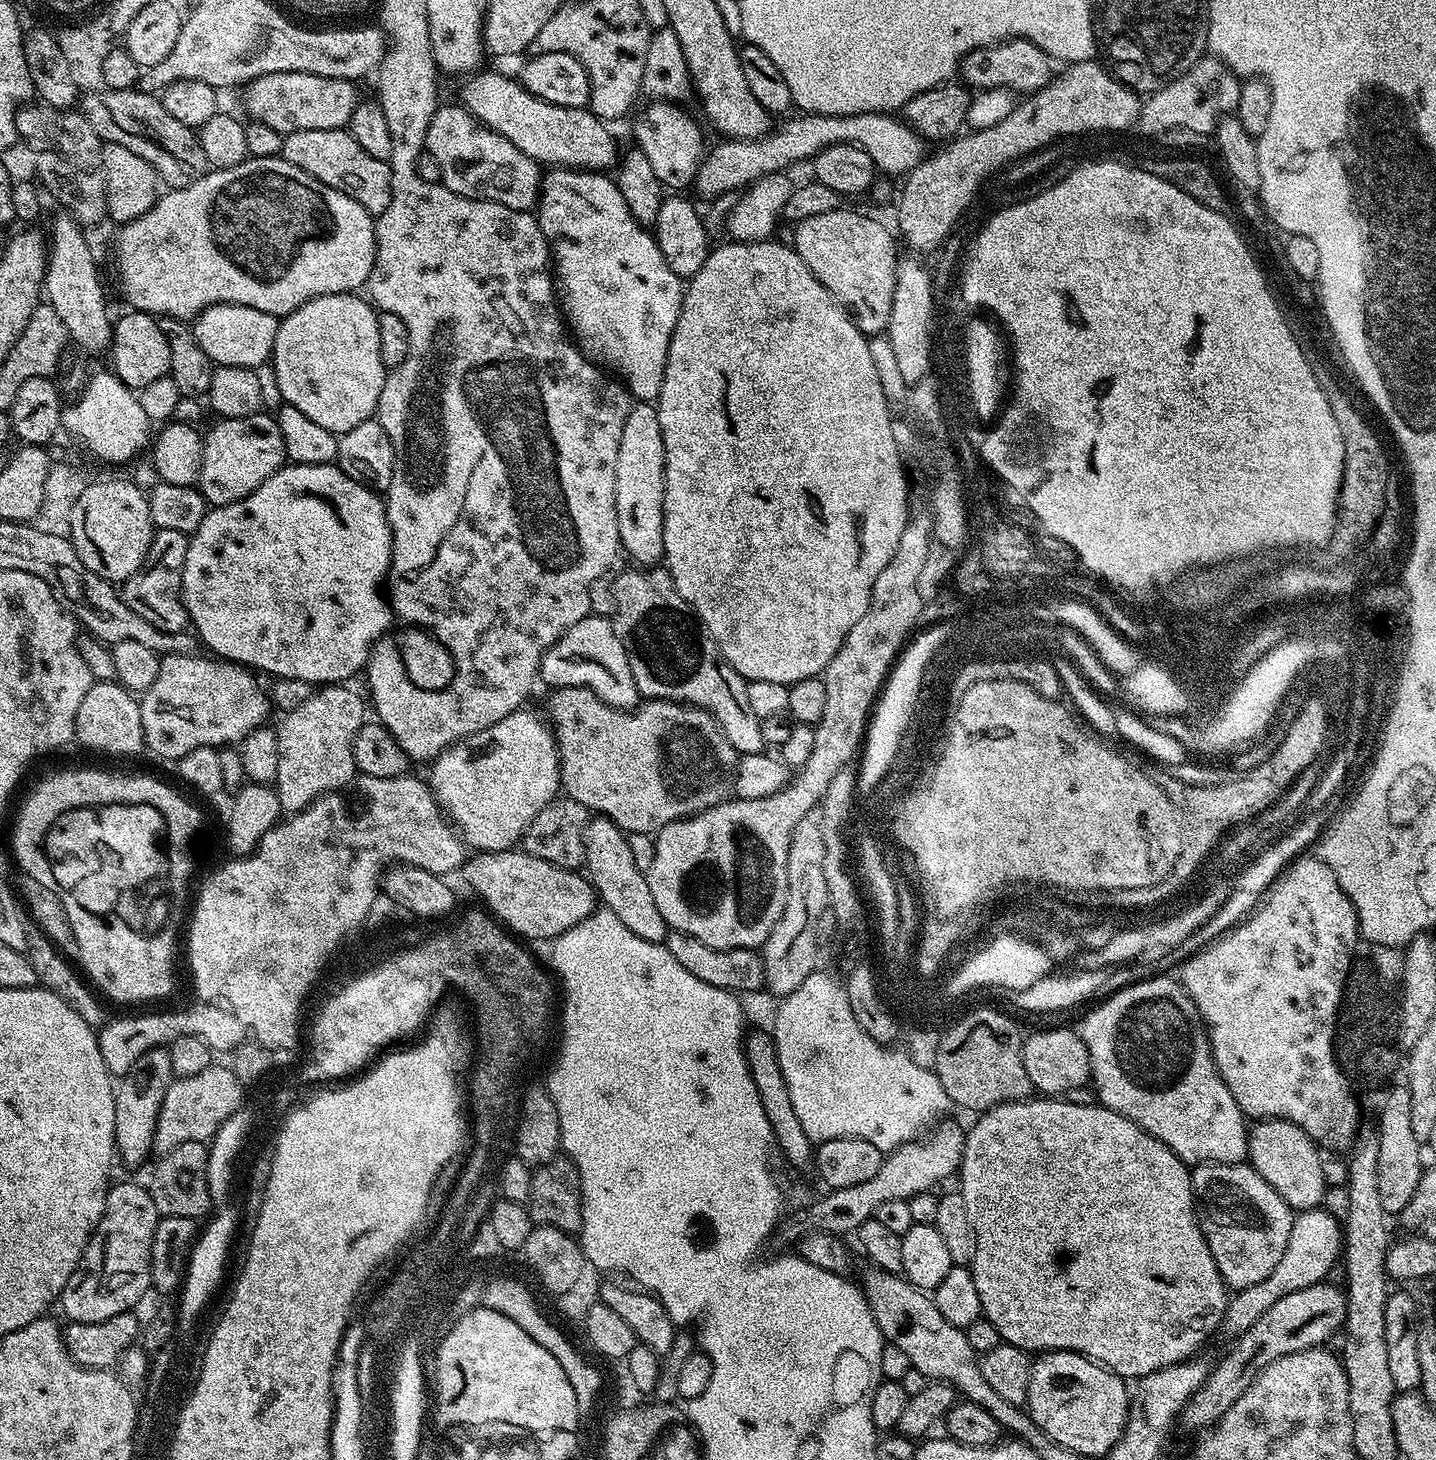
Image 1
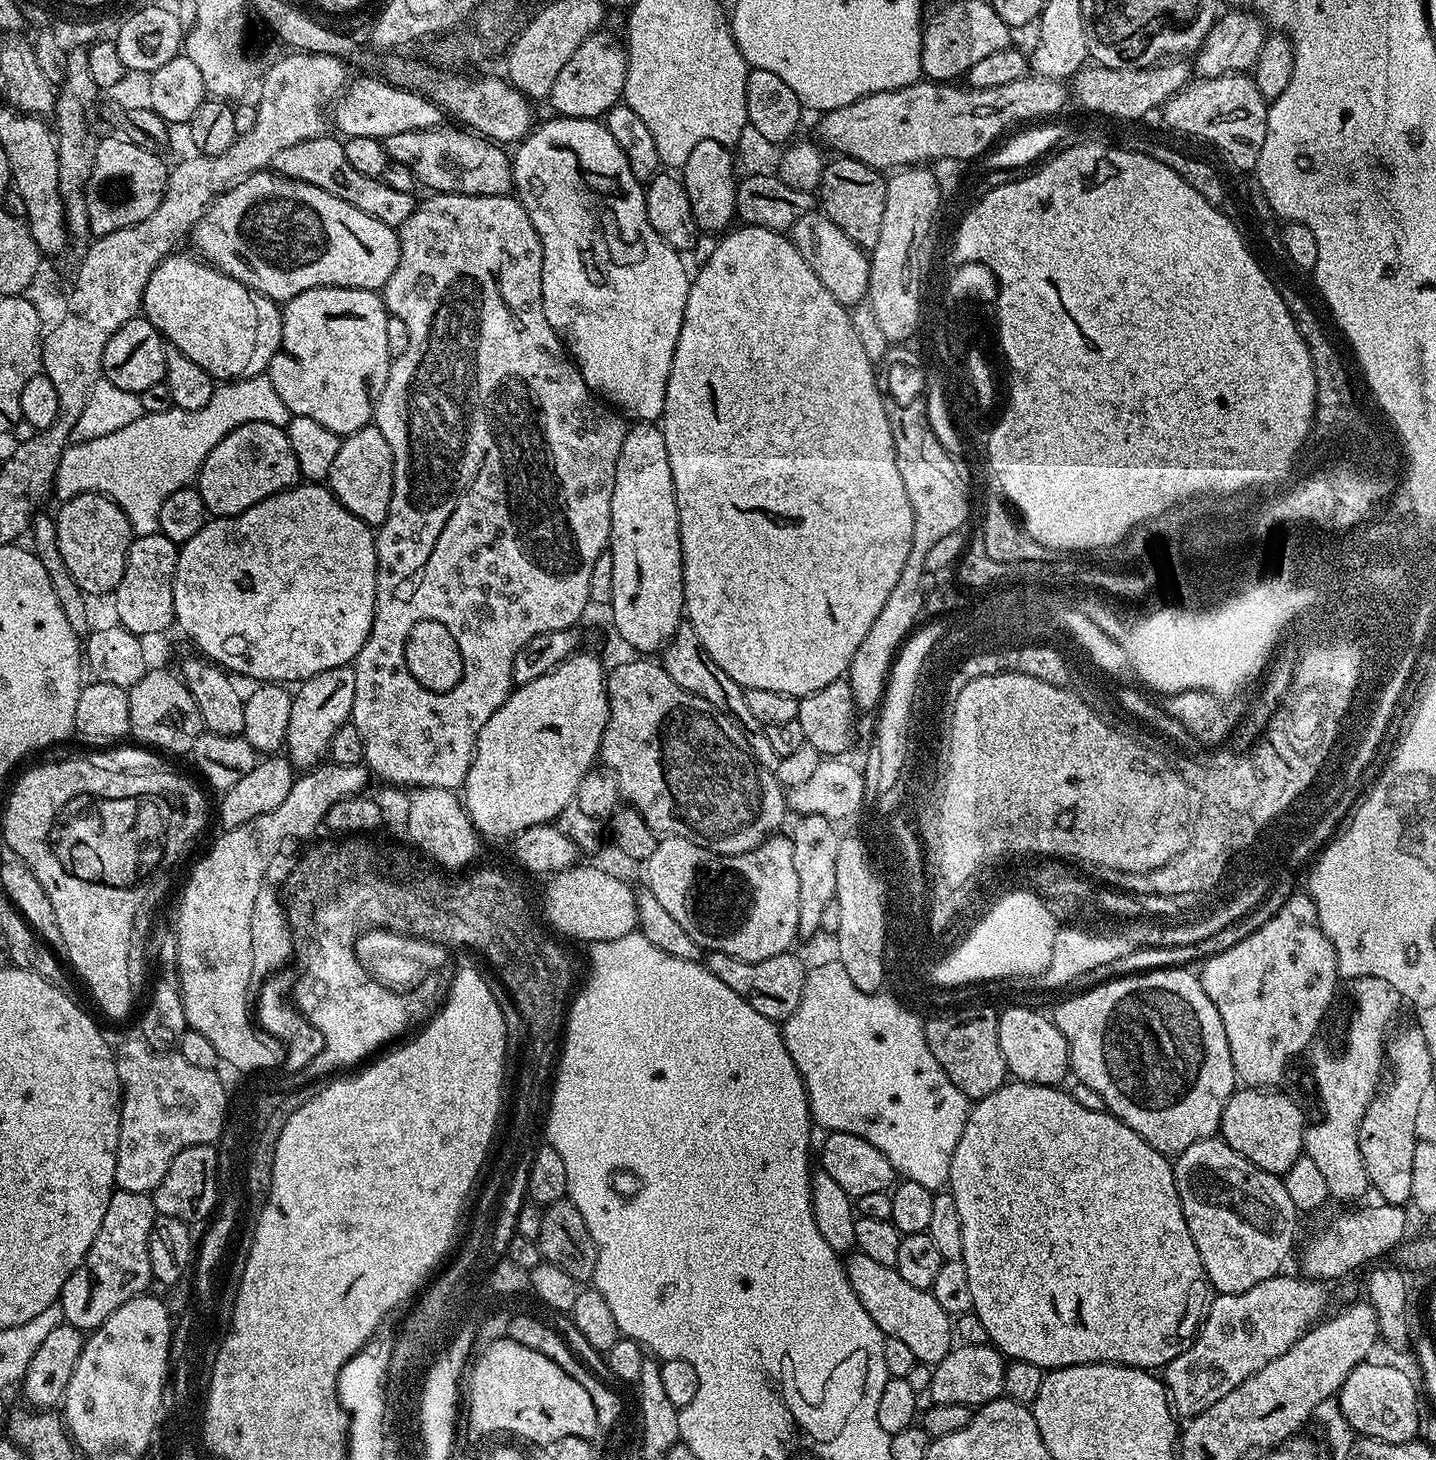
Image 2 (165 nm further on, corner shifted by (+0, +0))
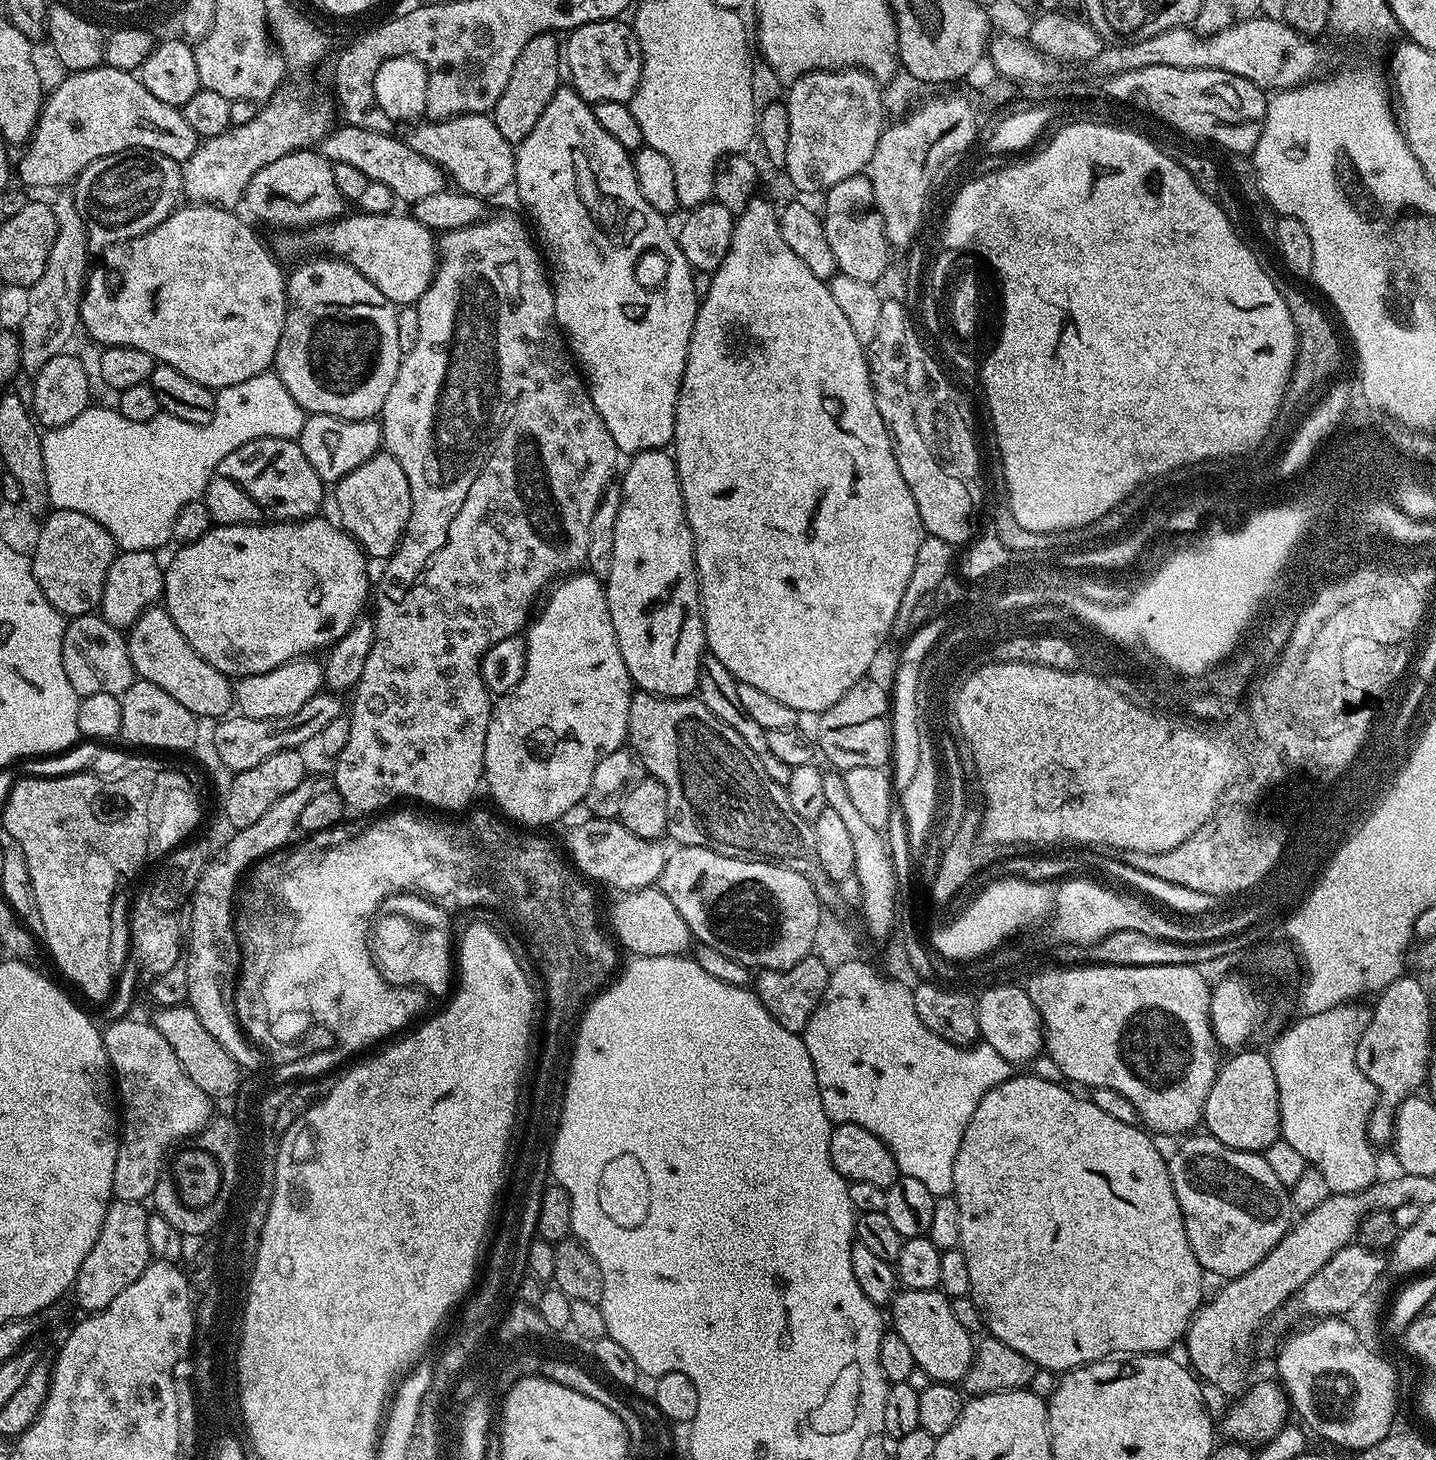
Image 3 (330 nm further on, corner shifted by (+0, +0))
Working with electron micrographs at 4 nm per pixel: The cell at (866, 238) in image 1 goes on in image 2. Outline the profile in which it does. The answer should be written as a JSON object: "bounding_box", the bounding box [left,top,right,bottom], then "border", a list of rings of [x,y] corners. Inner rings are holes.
{"bounding_box":[790,210,870,306],"border":[[[813,210],[802,214],[798,222],[790,229],[792,245],[802,254],[806,266],[818,274],[822,286],[834,294],[839,304],[855,306],[868,295],[868,283],[870,282],[870,256],[863,248],[859,248],[834,222],[824,215],[823,211]]]}

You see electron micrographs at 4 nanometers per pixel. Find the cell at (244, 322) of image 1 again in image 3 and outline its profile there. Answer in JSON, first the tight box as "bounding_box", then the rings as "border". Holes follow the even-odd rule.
{"bounding_box":[80,203,288,390],"border":[[[185,203],[177,207],[175,212],[167,216],[157,228],[141,236],[136,236],[127,245],[128,269],[124,272],[124,281],[120,284],[116,296],[108,289],[108,280],[96,270],[89,271],[84,289],[84,299],[80,301],[80,322],[83,331],[88,331],[100,346],[134,346],[138,350],[146,350],[153,361],[174,366],[174,370],[182,370],[186,378],[194,378],[194,382],[202,382],[202,386],[219,390],[226,386],[238,386],[238,382],[246,382],[258,374],[269,371],[276,363],[278,342],[282,338],[282,330],[288,313],[288,289],[286,287],[285,269],[280,269],[281,261],[274,255],[273,249],[260,241],[260,236],[231,208],[219,208],[216,204]]]}

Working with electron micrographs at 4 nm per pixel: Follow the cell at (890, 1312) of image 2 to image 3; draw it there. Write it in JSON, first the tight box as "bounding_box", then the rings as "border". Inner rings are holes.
{"bounding_box":[890,1288,974,1385],"border":[[[904,1288],[897,1291],[890,1301],[890,1328],[902,1338],[902,1342],[906,1342],[910,1354],[914,1354],[916,1367],[926,1370],[934,1382],[944,1376],[941,1384],[955,1385],[963,1381],[968,1365],[973,1361],[974,1340],[968,1337],[967,1330],[960,1325],[959,1318],[948,1304],[951,1304],[949,1297],[939,1290],[927,1292]]]}

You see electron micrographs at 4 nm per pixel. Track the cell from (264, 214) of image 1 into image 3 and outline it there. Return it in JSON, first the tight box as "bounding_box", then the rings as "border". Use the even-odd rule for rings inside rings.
{"bounding_box":[274,214,438,304],"border":[[[411,214],[352,215],[314,224],[310,230],[281,231],[276,244],[274,243],[275,255],[285,261],[295,261],[305,255],[303,252],[307,248],[316,247],[317,253],[342,258],[350,266],[354,266],[358,274],[370,278],[370,282],[374,282],[374,286],[378,286],[378,290],[382,290],[382,294],[386,294],[392,304],[415,304],[422,298],[422,294],[426,294],[436,273],[438,240],[432,229],[422,226],[422,222],[415,220]]]}

